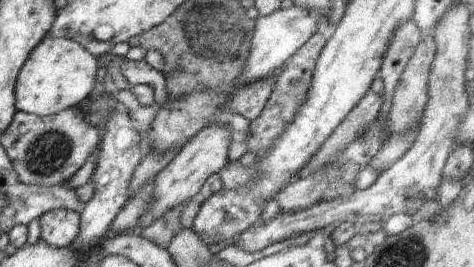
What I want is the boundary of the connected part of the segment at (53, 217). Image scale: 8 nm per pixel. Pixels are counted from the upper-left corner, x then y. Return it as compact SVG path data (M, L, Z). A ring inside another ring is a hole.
M54 210L39 217L41 238L53 248L68 248L80 233L80 216L72 210Z

